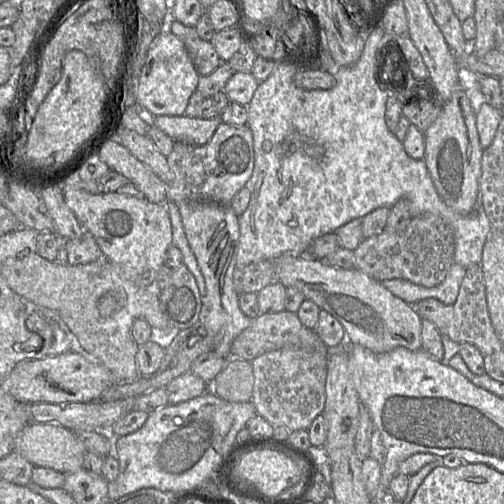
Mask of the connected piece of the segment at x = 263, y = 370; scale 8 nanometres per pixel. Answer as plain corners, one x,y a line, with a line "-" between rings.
282,348
254,358
251,361
254,375
251,402
257,414
273,426
285,426
291,432
308,430
325,407
328,357
326,353

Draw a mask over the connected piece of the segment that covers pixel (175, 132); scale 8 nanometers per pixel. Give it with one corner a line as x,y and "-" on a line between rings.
156,116
149,118
159,129
172,138
174,142
183,142
192,146
206,144
221,123
219,118
202,119
187,116

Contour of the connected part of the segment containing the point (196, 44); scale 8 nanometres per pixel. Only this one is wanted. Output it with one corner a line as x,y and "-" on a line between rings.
170,19
167,30
172,32
185,46
189,58
199,76
211,74
222,63
210,41
199,37
194,27

